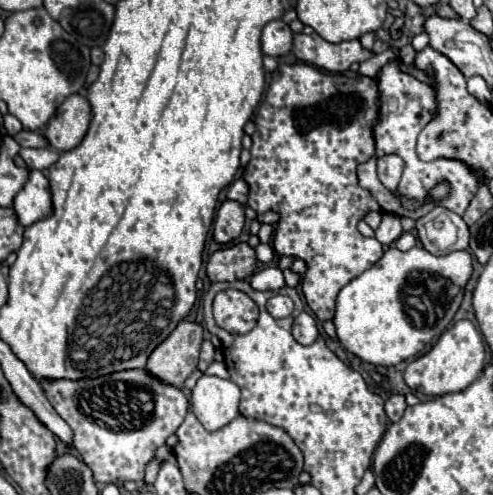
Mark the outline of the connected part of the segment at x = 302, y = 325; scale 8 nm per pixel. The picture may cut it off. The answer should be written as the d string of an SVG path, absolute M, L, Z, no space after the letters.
M308 313L304 315L298 315L298 319L294 321L294 339L302 345L310 345L316 341L316 337L320 335L320 329L318 329L318 321L314 317L310 317Z

